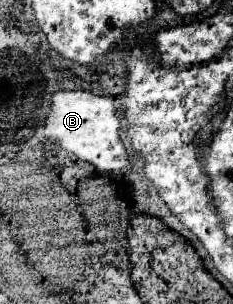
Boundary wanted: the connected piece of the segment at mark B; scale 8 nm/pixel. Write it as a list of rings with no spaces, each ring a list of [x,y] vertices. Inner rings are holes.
[[[59,90],[51,96],[51,108],[43,126],[45,136],[65,152],[87,160],[97,170],[123,170],[131,158],[125,154],[123,140],[119,138],[119,114],[115,100],[97,96],[85,90]]]

